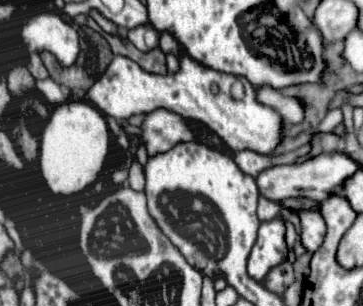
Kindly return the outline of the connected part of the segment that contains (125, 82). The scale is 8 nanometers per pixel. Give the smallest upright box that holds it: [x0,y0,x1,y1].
[87,48,285,156]

